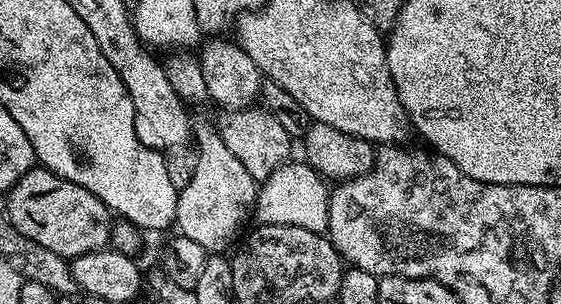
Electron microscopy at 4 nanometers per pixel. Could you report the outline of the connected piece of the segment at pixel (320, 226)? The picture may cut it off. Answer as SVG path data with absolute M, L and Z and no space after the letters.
M288 161L279 166L268 178L262 179L258 187L258 197L255 199L254 213L259 214L260 223L272 226L300 226L309 228L309 232L323 234L327 229L327 200L329 186L326 181L302 161Z

